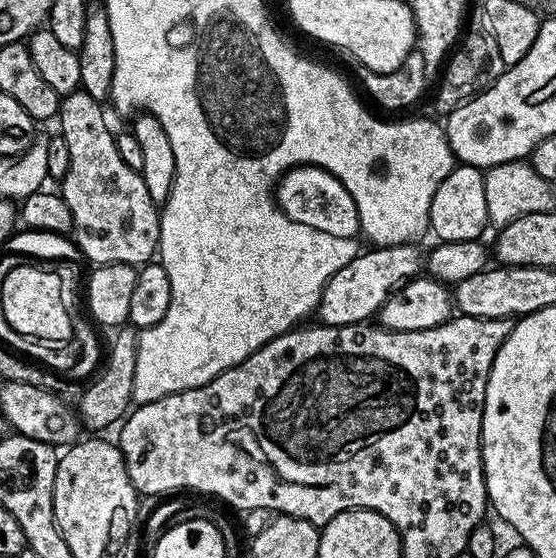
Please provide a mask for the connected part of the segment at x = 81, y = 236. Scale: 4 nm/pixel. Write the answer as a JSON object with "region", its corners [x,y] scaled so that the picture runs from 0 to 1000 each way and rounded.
{"region":[[[147,158],[129,168],[112,170],[103,220],[104,238],[124,258],[124,308],[110,321],[110,346],[117,366],[124,366],[131,432],[149,453],[151,464],[171,477],[196,473],[232,473],[245,480],[273,468],[286,444],[286,385],[288,371],[268,351],[268,337],[261,337],[261,323],[248,305],[232,301],[225,287],[218,287],[218,272],[210,272],[207,240],[185,206],[187,185],[167,179],[160,165]]]}

